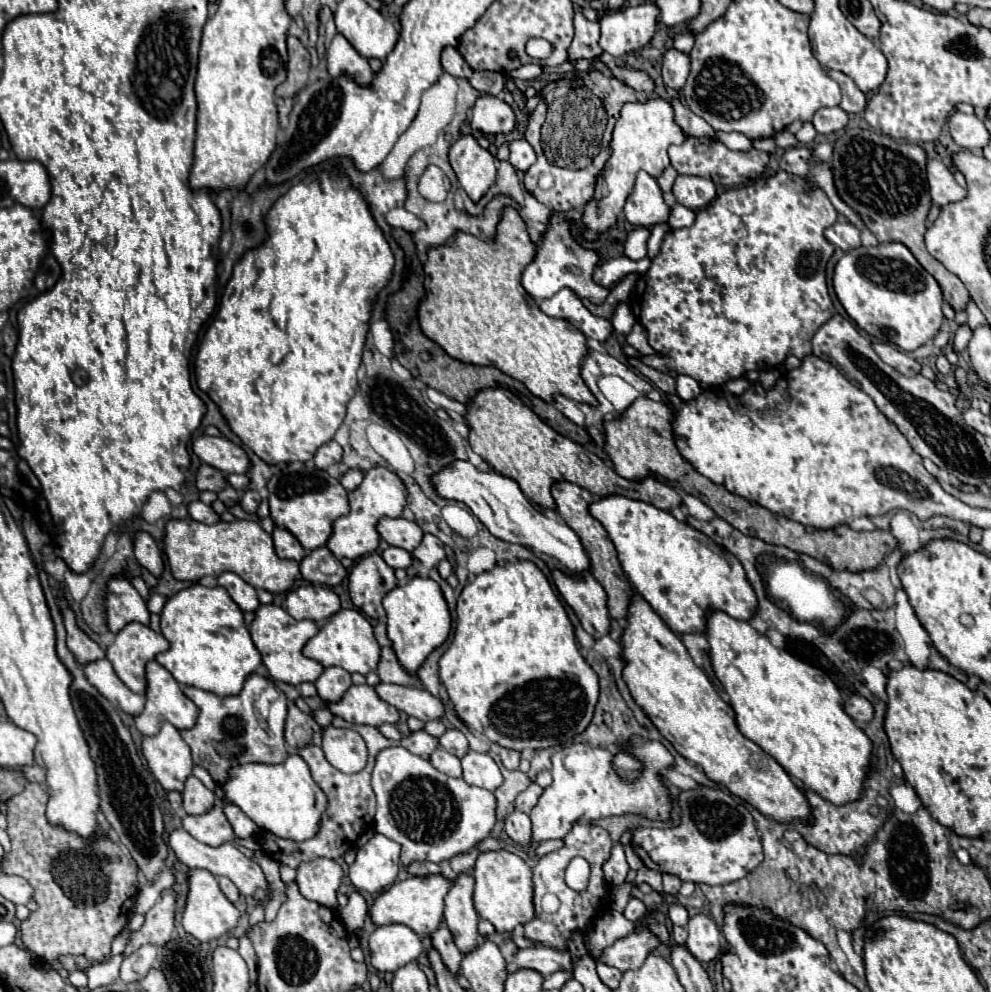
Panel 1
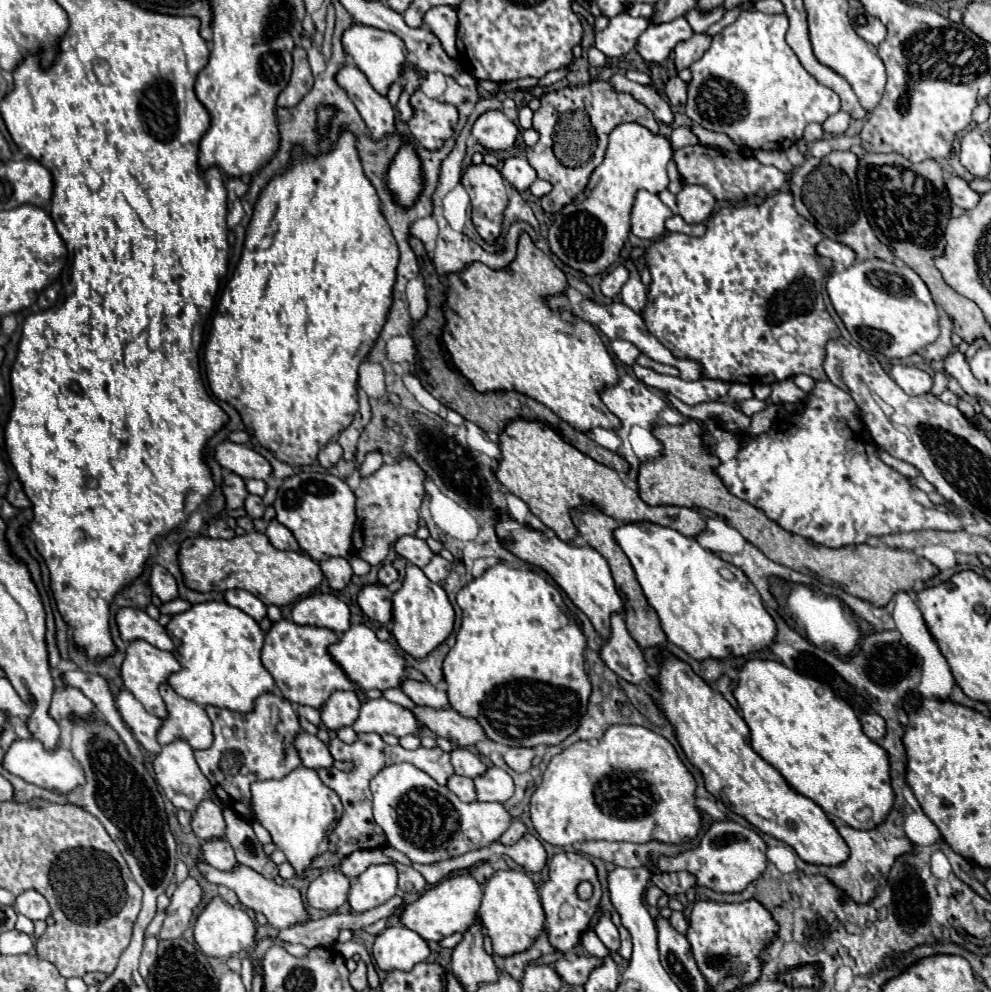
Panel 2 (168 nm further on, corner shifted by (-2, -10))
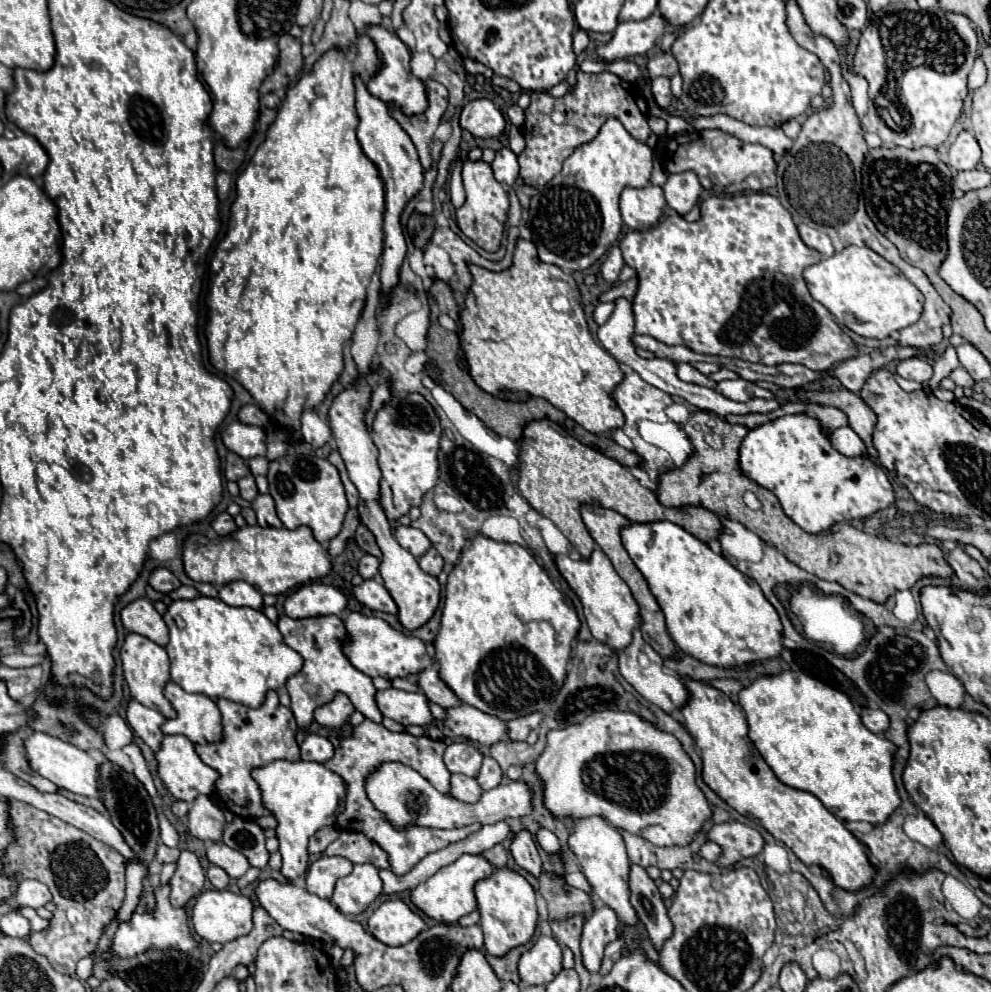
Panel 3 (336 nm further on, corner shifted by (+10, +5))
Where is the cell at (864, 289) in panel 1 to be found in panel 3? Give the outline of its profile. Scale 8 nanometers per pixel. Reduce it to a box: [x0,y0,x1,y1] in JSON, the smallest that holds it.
[804,246,924,340]

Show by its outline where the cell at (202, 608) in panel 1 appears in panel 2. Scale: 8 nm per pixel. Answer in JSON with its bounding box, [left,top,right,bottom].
[166,601,274,713]

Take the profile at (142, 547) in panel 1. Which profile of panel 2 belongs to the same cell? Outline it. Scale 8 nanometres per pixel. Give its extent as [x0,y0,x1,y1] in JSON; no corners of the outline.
[150,565,178,603]

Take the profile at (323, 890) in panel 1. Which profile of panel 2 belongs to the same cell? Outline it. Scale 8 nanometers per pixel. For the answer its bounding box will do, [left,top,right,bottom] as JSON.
[306,869,350,911]

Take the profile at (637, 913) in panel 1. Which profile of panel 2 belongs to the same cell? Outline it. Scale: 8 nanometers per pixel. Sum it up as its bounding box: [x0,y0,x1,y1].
[618,927,632,961]

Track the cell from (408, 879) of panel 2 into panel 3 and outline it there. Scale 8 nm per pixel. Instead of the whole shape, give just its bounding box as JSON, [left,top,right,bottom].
[324,832,390,870]

